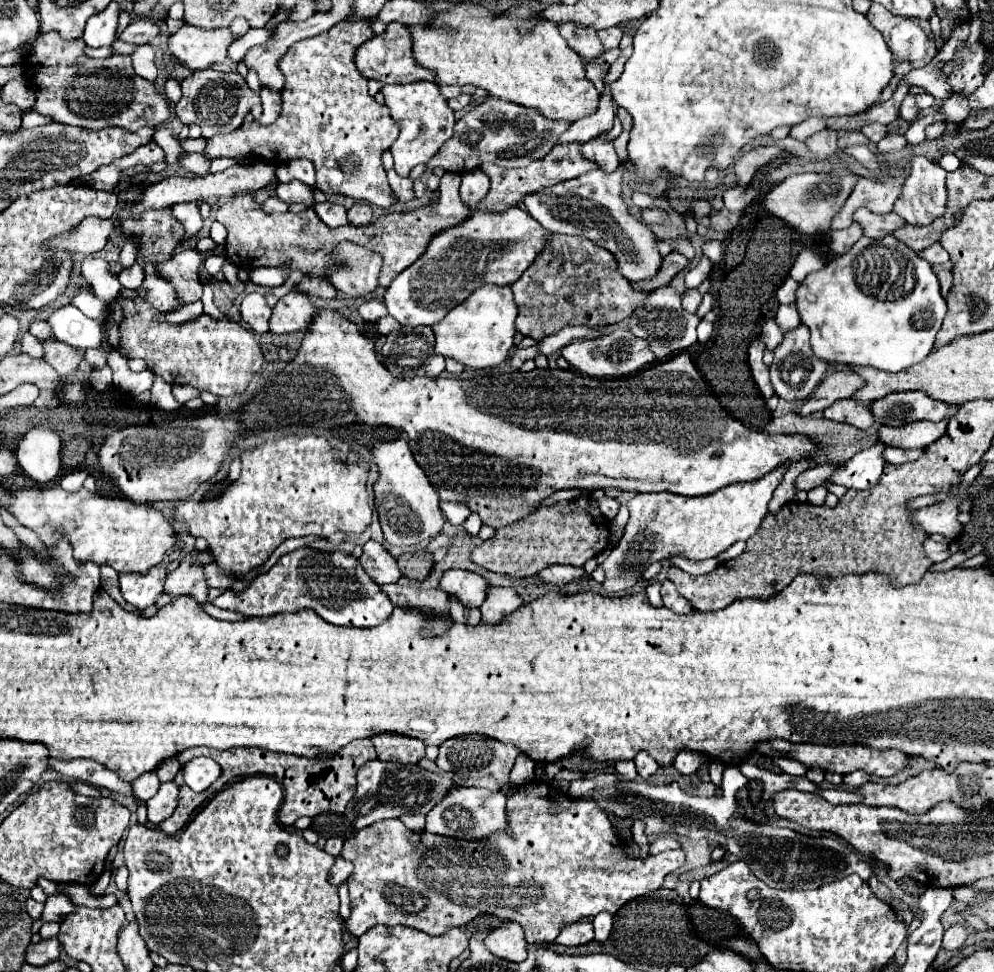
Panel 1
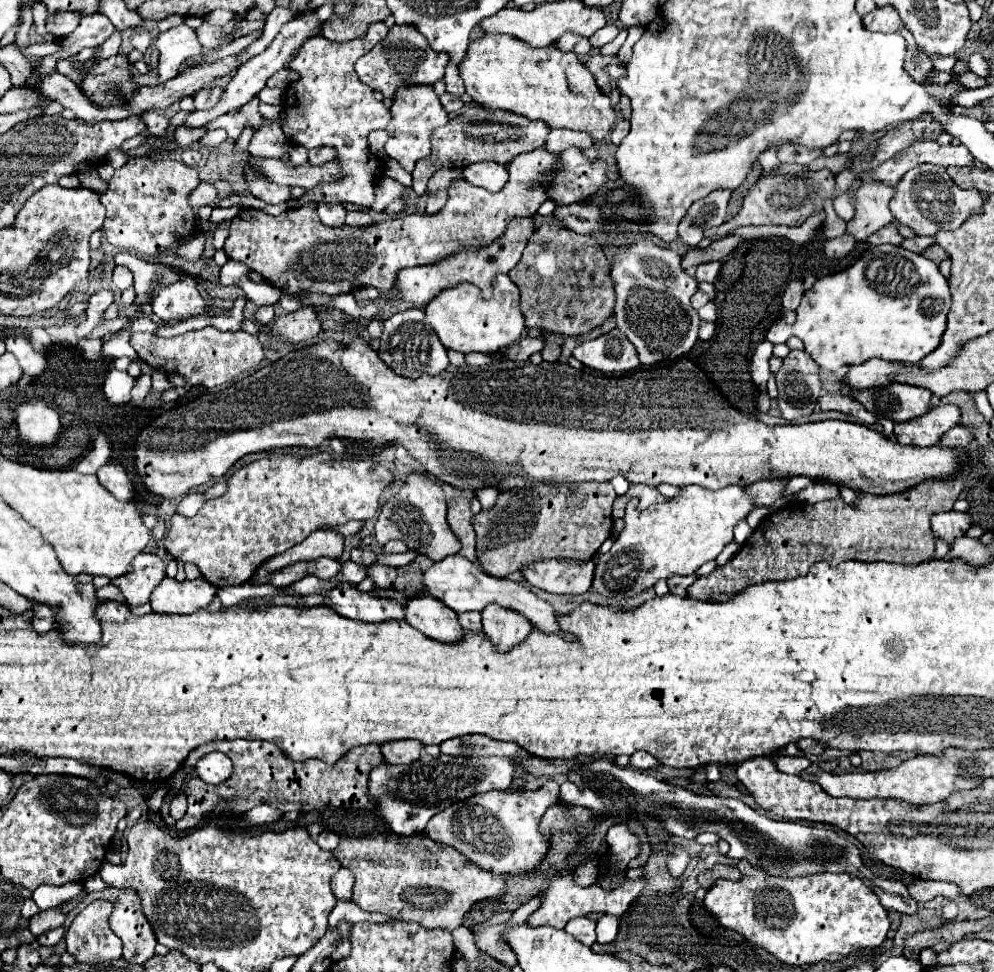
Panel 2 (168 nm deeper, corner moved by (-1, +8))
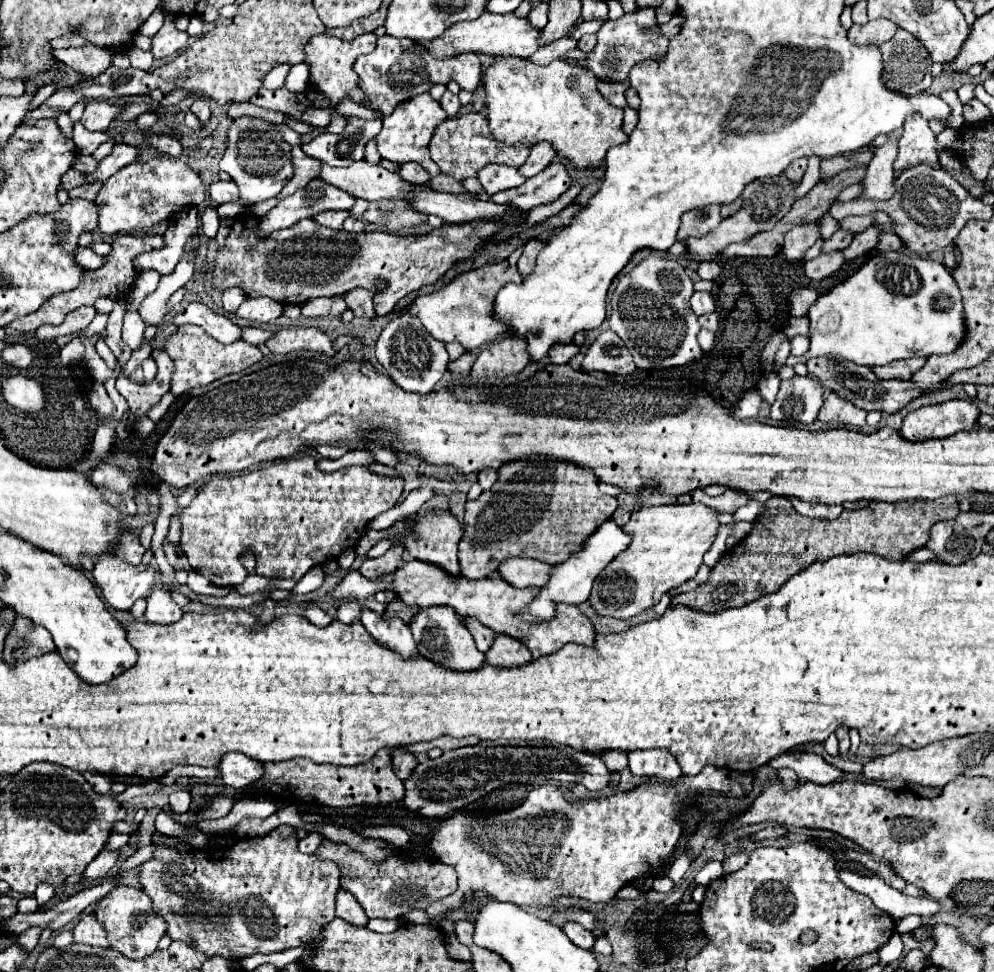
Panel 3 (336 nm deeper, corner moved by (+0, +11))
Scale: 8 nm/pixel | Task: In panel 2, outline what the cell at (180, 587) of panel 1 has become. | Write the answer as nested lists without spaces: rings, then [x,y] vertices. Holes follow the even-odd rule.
[[[165,577],[151,593],[151,607],[159,615],[187,615],[199,609],[207,609],[217,589],[205,579],[175,581]]]

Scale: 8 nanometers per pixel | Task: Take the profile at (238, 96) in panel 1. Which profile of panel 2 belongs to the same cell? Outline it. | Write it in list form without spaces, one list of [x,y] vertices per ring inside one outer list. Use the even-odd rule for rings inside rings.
[[[213,87],[213,89],[201,89],[195,93],[195,109],[211,109],[219,99],[221,99],[221,89]]]

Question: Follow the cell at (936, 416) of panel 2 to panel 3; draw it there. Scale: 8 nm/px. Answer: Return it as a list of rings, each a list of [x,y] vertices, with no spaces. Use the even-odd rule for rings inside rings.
[[[948,400],[944,404],[928,404],[910,412],[900,428],[902,438],[922,442],[932,438],[948,438],[962,430],[972,430],[978,408],[970,400]]]

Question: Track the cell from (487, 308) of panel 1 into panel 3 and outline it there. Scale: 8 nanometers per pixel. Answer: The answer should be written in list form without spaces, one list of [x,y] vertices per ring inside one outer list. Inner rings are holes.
[[[506,262],[486,264],[478,270],[458,274],[452,282],[448,282],[444,288],[432,294],[418,296],[408,310],[416,314],[424,324],[424,328],[440,342],[446,342],[446,344],[460,342],[466,350],[474,350],[494,342],[496,338],[502,338],[508,330],[508,326],[494,316],[496,294],[508,282],[514,282],[514,284],[522,282],[522,276],[518,274],[516,268],[508,268]]]

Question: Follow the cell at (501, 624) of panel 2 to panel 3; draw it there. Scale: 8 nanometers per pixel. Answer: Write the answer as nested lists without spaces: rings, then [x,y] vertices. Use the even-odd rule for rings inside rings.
[[[496,634],[494,644],[486,652],[486,662],[494,666],[512,668],[512,666],[522,666],[530,660],[532,660],[530,650],[520,640],[506,636],[506,634]]]

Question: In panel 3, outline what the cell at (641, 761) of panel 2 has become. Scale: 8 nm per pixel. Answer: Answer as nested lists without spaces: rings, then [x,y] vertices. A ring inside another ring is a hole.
[[[632,750],[628,752],[628,768],[638,776],[658,776],[664,780],[676,780],[682,770],[676,758],[666,750]]]

